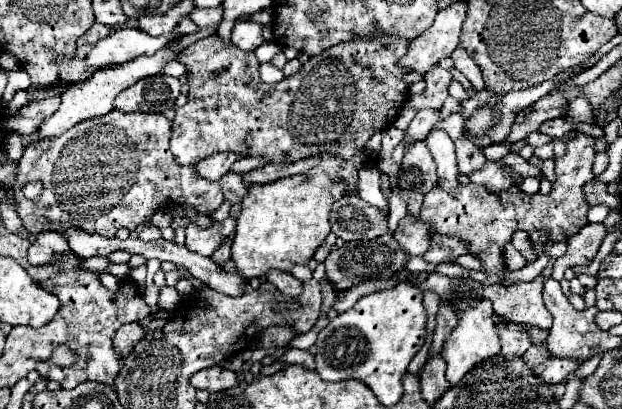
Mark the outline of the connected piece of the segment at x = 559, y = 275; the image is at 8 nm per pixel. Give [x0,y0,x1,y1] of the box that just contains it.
[551,224,604,281]

